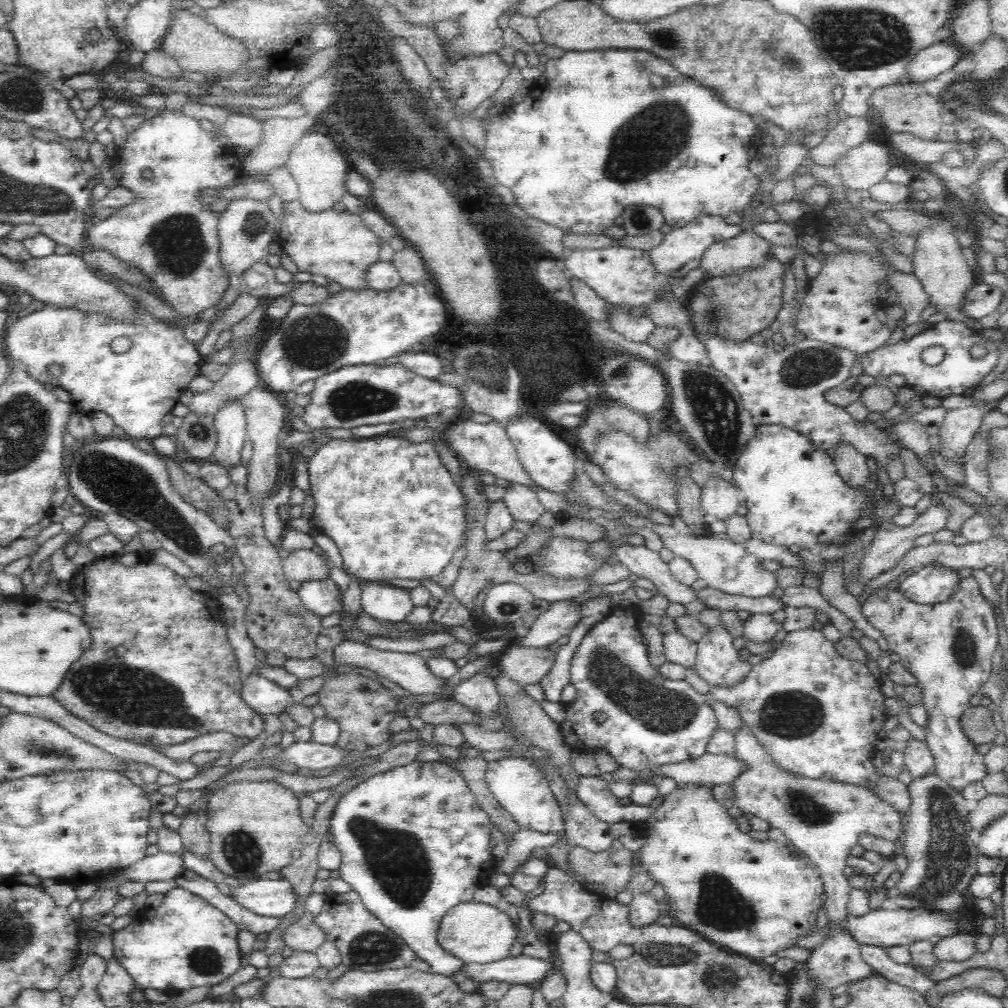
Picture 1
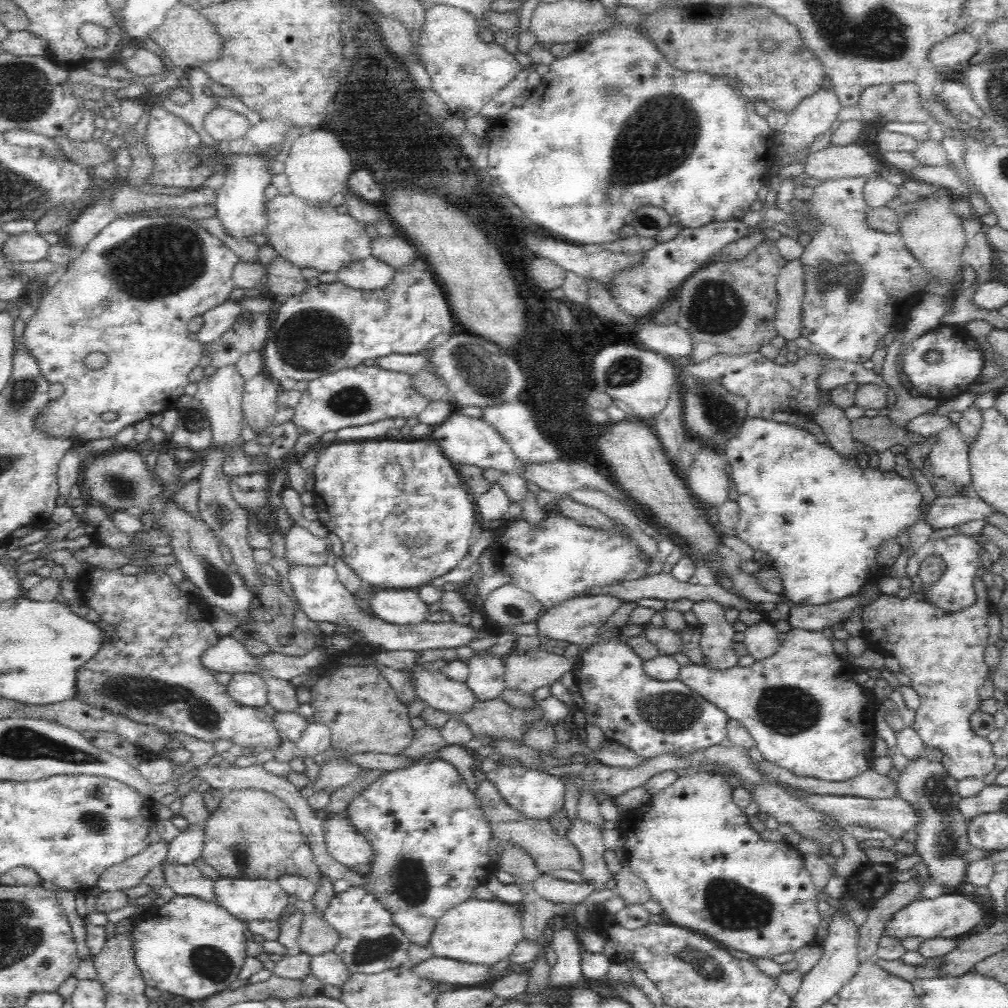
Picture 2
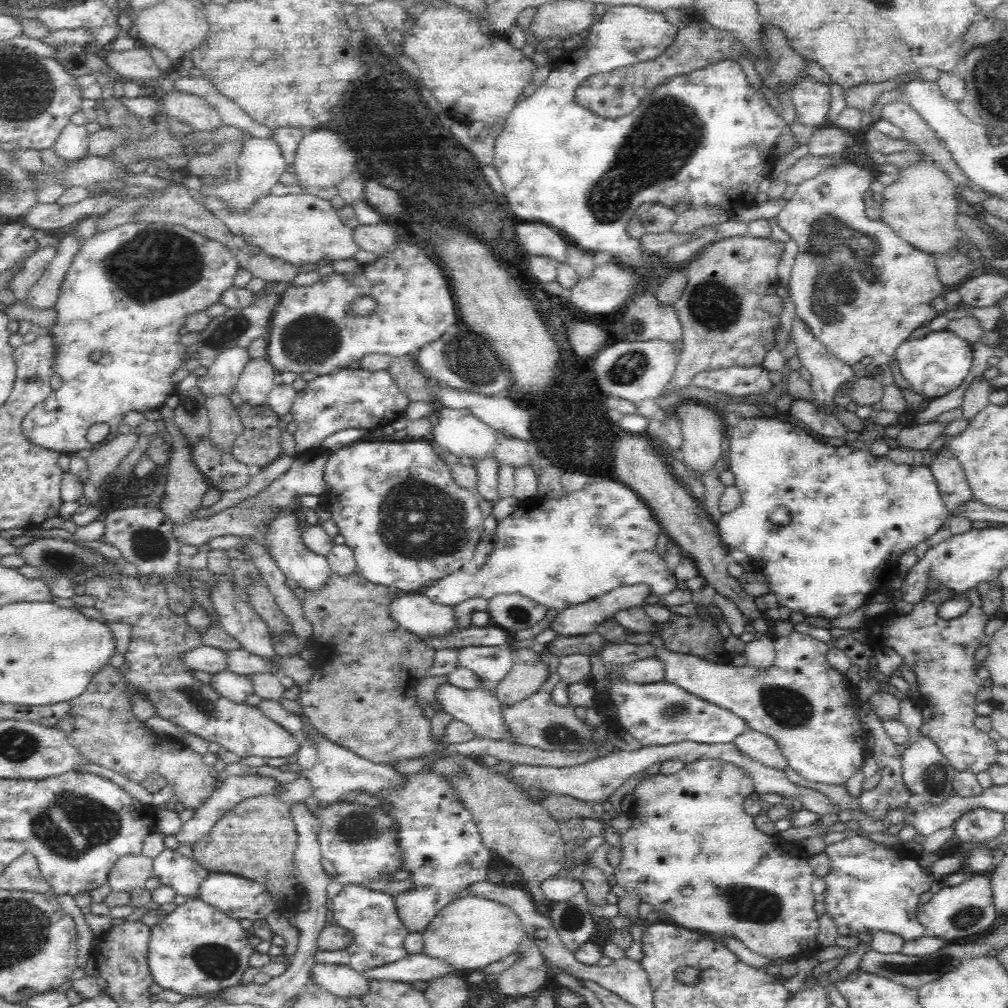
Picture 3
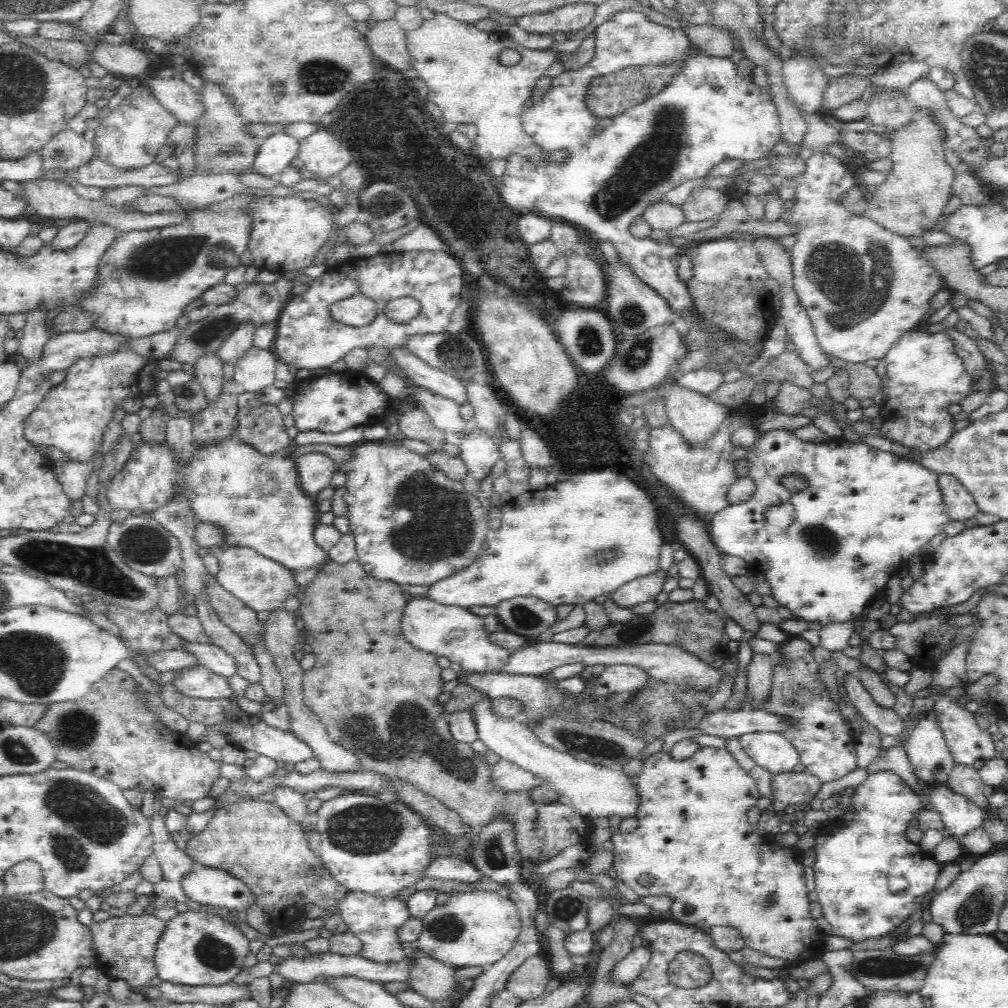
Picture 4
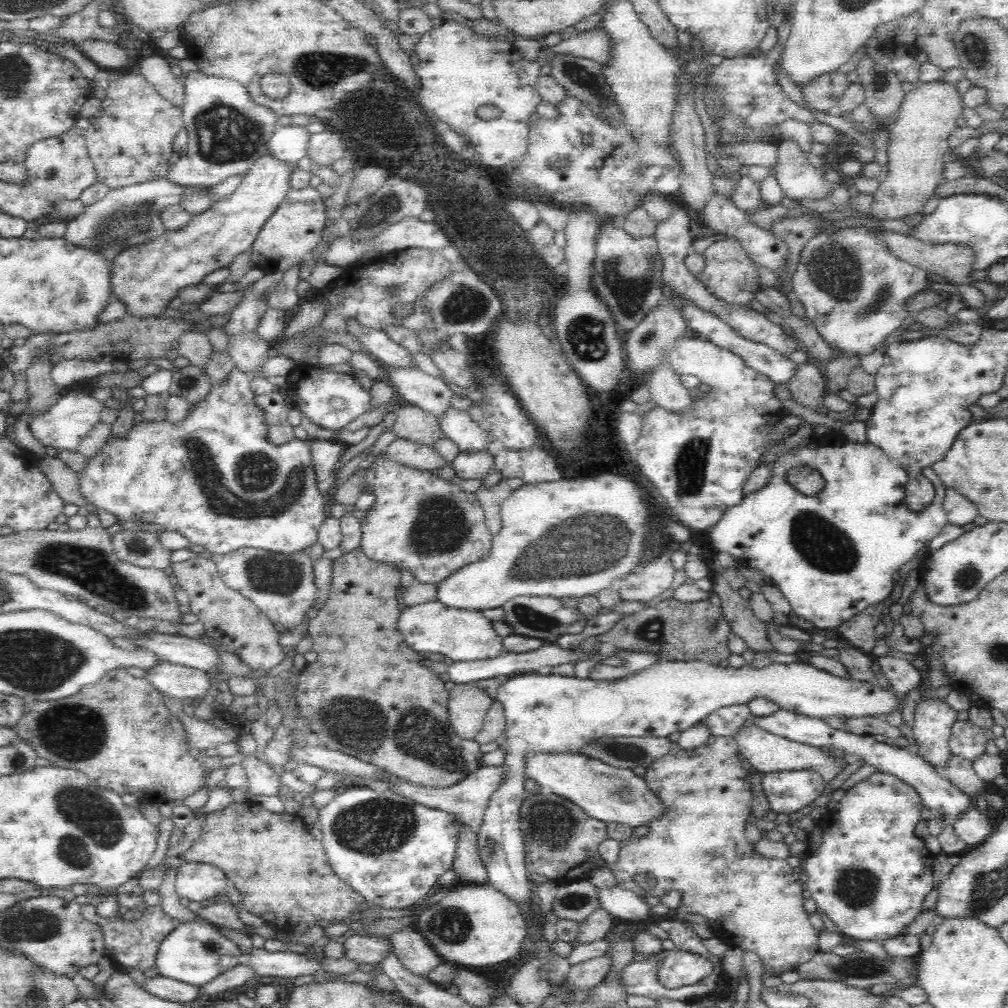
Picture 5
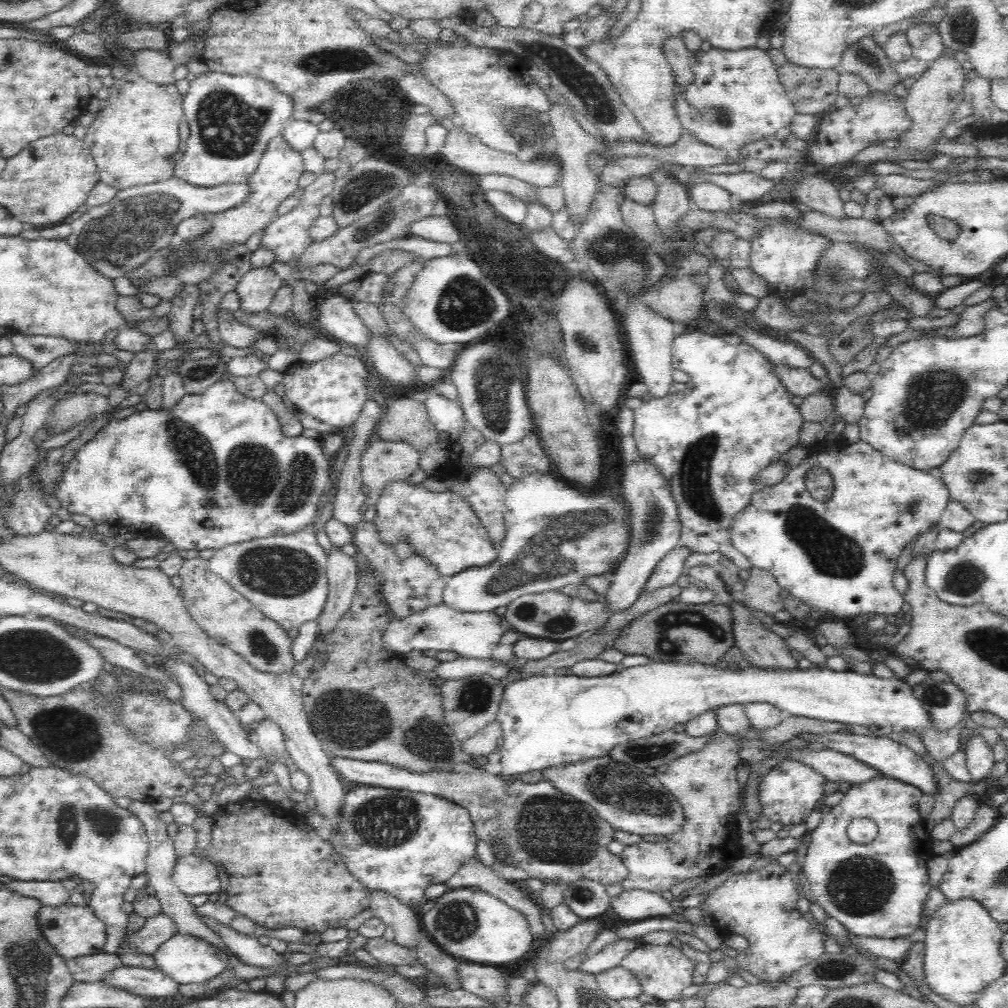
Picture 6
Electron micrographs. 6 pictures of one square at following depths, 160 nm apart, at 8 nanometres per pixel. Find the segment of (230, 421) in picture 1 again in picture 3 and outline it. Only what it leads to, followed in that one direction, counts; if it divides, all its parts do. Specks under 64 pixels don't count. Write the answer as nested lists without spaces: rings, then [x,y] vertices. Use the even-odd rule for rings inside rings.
[[[234,346],[224,350],[206,370],[206,376],[198,378],[196,387],[204,394],[226,395],[236,385],[238,376],[250,361],[248,348]]]

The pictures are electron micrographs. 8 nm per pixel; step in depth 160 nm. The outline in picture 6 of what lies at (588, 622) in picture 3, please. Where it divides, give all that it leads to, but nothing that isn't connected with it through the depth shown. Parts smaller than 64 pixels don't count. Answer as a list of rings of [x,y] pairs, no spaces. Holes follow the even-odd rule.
[[[681,545],[671,550],[670,554],[667,554],[654,569],[645,590],[654,591],[676,583],[678,577],[686,570],[684,562],[691,553],[692,550]]]

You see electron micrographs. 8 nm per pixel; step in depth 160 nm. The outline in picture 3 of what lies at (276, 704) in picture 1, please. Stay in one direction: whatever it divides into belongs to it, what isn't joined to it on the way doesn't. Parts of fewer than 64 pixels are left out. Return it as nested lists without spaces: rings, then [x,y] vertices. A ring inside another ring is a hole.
[[[226,670],[210,674],[207,684],[208,690],[216,691],[218,696],[229,698],[237,704],[244,704],[244,700],[252,694],[252,683],[248,675],[232,674]]]

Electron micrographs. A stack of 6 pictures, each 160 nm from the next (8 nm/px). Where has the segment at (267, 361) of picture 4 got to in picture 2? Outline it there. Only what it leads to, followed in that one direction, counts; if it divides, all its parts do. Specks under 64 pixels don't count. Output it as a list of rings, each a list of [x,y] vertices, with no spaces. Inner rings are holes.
[[[264,372],[245,380],[241,401],[243,416],[256,435],[264,434],[273,424],[278,396],[278,383]]]

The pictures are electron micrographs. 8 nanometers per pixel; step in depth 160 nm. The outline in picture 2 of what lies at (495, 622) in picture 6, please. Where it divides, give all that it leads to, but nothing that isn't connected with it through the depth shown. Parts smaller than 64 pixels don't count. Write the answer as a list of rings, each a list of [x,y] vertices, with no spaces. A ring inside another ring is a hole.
[[[378,589],[371,598],[370,606],[376,617],[383,622],[398,626],[414,626],[428,622],[429,605],[421,598],[417,590],[410,589]],[[487,650],[473,652],[466,664],[469,668],[468,688],[480,701],[491,701],[505,690],[505,656],[492,654]]]

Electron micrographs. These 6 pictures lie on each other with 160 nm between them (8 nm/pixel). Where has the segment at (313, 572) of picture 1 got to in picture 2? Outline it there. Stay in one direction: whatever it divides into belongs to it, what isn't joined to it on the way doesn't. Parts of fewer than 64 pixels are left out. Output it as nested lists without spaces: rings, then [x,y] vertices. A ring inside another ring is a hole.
[[[300,525],[284,532],[287,561],[291,564],[324,564],[328,560],[330,541],[320,538]]]

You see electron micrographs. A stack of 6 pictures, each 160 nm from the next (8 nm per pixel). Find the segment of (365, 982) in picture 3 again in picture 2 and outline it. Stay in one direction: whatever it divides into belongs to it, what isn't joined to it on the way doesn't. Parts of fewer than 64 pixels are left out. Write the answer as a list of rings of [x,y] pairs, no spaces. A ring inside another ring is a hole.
[[[334,952],[312,957],[310,968],[312,972],[311,984],[314,987],[341,987],[351,975],[351,971]]]

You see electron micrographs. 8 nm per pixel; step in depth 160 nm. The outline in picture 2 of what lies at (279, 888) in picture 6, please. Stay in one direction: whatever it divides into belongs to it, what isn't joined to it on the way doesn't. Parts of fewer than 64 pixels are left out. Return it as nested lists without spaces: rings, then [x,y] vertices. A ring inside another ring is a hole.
[[[260,789],[233,790],[225,793],[217,810],[209,816],[201,857],[220,877],[278,881],[283,876],[297,874],[292,856],[303,838],[300,824],[282,799]]]

